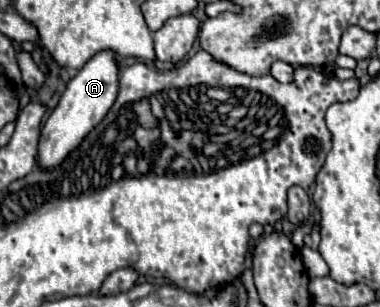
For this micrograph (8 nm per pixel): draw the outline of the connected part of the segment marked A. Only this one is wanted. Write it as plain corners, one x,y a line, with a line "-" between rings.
110,50
98,52
92,56
84,68
68,82
58,106
52,110
50,118
46,120
40,140
38,140
38,154
36,154
36,164
42,170
52,170
60,166
74,148
86,138
86,134
96,128
110,106
114,104
118,94
118,68
116,68
116,58

